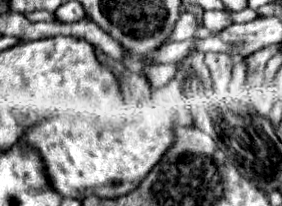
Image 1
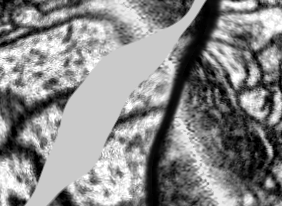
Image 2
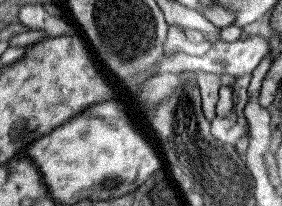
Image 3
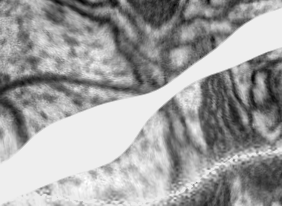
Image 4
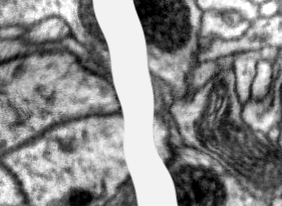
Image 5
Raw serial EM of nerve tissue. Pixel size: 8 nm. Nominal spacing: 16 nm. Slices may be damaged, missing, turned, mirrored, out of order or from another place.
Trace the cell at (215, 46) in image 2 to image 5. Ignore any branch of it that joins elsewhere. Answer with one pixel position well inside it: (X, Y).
(245, 64)

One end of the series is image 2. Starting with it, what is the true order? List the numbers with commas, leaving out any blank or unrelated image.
2, 1, 4, 3, 5

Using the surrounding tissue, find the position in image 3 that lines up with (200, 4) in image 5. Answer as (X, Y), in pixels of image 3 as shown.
(166, 18)

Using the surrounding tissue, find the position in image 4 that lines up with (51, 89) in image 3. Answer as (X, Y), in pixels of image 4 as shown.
(19, 42)

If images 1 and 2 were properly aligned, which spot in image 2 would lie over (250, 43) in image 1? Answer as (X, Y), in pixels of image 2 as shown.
(258, 36)

